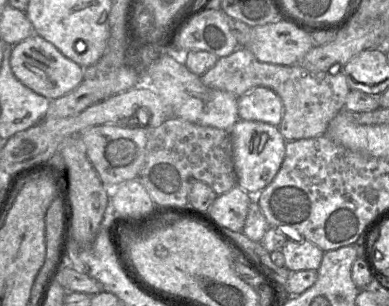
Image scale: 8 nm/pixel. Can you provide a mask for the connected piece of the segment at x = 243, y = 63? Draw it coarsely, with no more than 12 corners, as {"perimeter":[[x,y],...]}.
{"perimeter":[[243,46],[200,78],[283,103],[286,141],[325,134],[350,91],[343,67],[312,73]]}

